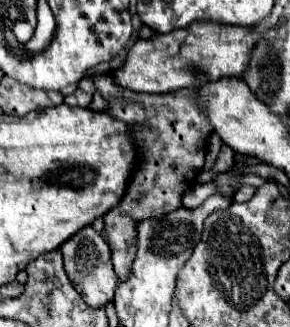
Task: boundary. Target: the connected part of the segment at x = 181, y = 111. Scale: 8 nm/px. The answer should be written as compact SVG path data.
M106 73L96 75L94 83L98 87L98 91L102 93L104 99L110 101L110 115L116 119L122 119L130 125L132 135L136 145L140 147L140 161L138 161L138 169L134 171L126 195L120 201L120 205L116 209L112 209L110 213L104 215L104 231L102 237L104 241L110 245L112 249L112 263L114 263L114 271L118 275L118 279L126 279L130 265L136 257L136 223L144 221L144 219L152 219L152 217L160 217L166 215L170 211L176 211L182 207L182 193L194 183L196 175L202 171L204 165L204 155L206 155L206 147L208 147L208 137L212 135L212 127L208 123L208 119L198 111L196 101L194 101L194 93L192 91L172 91L172 93L164 93L164 95L140 95L140 93L132 93L132 91L124 91L122 87L118 87L112 79L108 79Z

